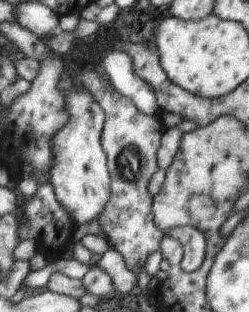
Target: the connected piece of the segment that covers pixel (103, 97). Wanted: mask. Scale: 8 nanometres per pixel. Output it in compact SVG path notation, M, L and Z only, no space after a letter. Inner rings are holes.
M102 67L76 69L73 81L83 85L103 109L105 122L101 144L107 155L107 168L111 177L111 197L99 215L99 225L106 240L125 261L127 269L140 278L143 286L147 276L145 262L150 254L159 251L163 232L155 225L152 213L152 195L148 191L149 180L158 171L157 151L161 145L163 124L151 115L141 113L133 101L121 95L111 84Z

